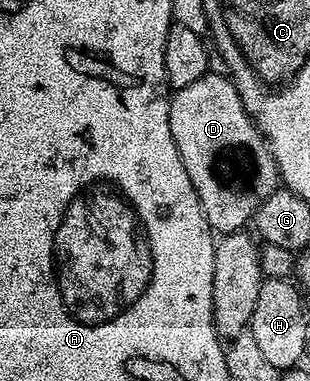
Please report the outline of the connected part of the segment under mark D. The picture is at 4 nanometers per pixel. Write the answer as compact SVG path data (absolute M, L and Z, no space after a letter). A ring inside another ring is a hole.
M207 72L169 99L171 139L175 139L187 175L191 175L209 228L217 235L244 230L263 199L279 188L277 164L268 141L247 115L232 80L221 73Z

